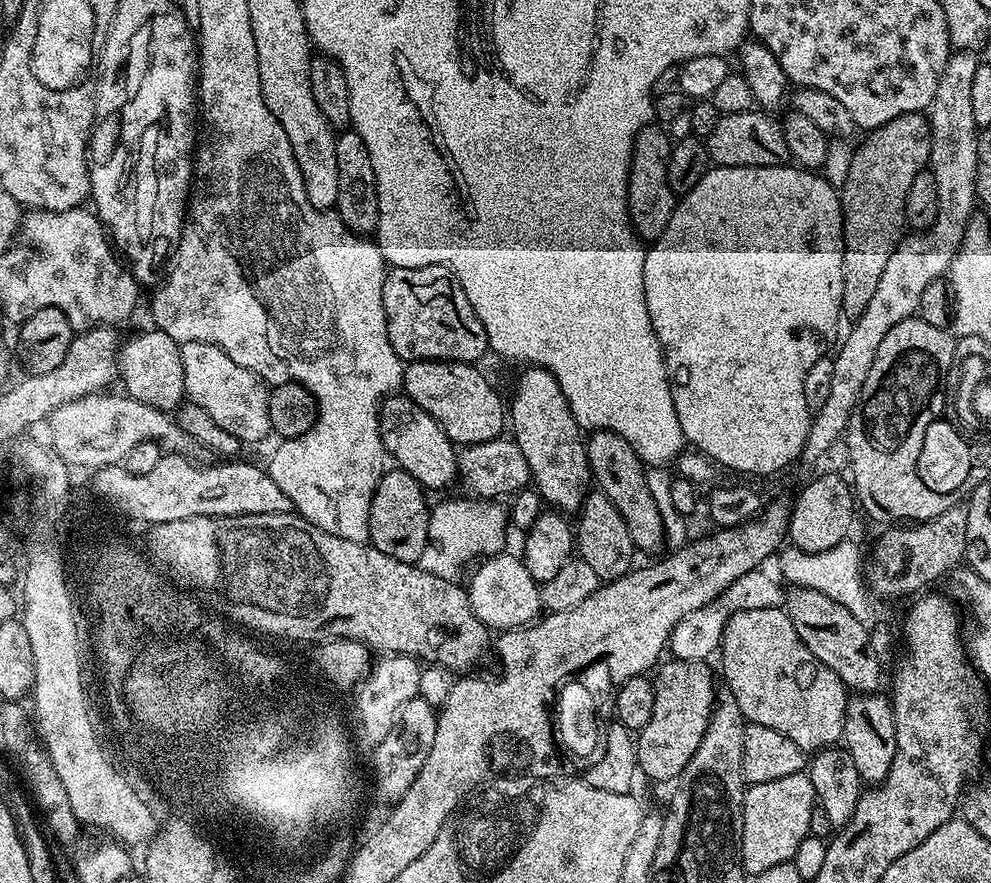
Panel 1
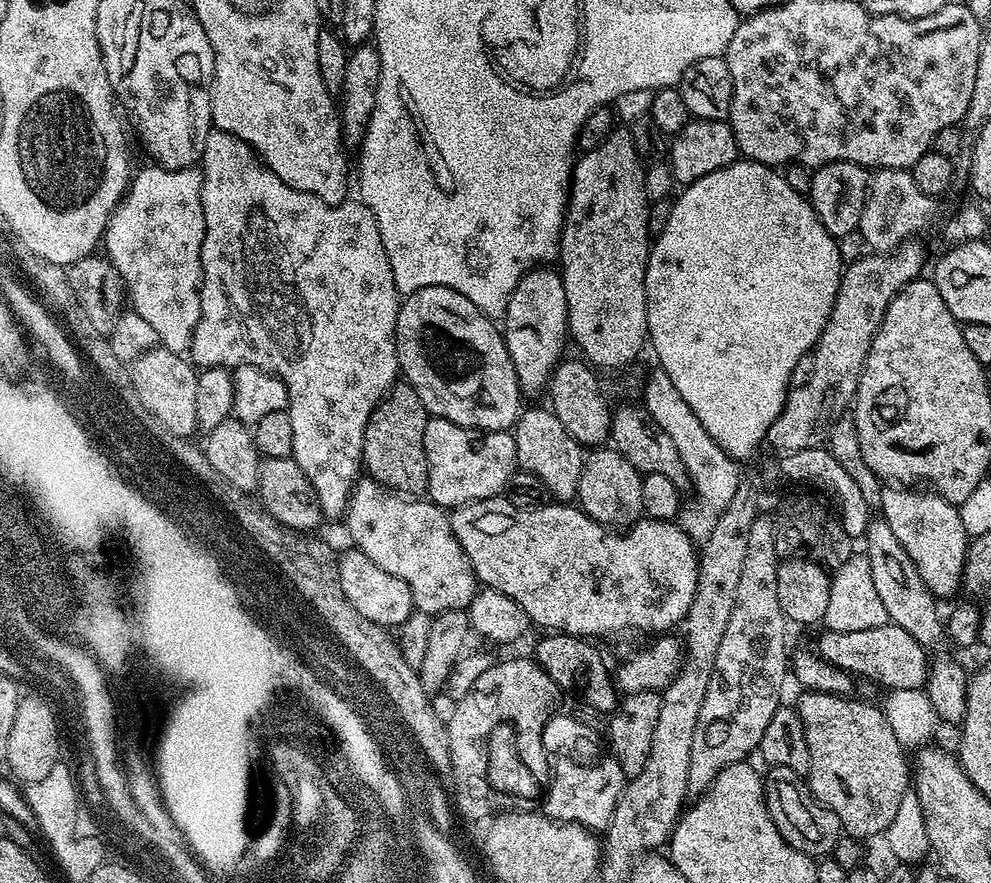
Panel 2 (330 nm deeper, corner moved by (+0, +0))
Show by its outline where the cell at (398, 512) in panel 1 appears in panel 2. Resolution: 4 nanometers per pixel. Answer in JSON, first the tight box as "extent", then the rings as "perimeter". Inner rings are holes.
{"extent":[363,382,430,498],"perimeter":[[[397,382],[388,389],[384,399],[376,405],[376,409],[370,414],[368,425],[364,431],[364,455],[363,467],[368,468],[367,475],[376,483],[384,485],[389,490],[395,490],[400,494],[407,494],[416,498],[428,491],[428,459],[424,449],[424,431],[426,422],[430,419],[428,411],[422,406],[422,398],[407,382]]]}

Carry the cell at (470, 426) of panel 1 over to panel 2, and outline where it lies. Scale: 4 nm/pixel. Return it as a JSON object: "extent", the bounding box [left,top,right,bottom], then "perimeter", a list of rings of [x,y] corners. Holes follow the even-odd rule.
{"extent":[424,416,517,510],"perimeter":[[[433,416],[426,422],[424,449],[428,459],[426,496],[444,510],[499,497],[507,489],[508,479],[517,471],[514,435],[508,430],[482,432]]]}

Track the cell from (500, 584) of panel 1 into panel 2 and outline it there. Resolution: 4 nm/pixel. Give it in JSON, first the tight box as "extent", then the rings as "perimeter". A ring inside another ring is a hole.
{"extent":[346,478,478,614],"perimeter":[[[360,478],[357,479],[351,496],[348,497],[346,513],[348,532],[356,543],[353,545],[362,554],[366,554],[366,558],[370,558],[374,566],[382,566],[386,574],[402,578],[402,582],[410,586],[413,605],[421,613],[427,614],[467,609],[478,591],[476,572],[454,534],[451,519],[447,515],[436,516],[436,512],[438,513],[437,505],[427,498],[405,498],[371,478]]]}

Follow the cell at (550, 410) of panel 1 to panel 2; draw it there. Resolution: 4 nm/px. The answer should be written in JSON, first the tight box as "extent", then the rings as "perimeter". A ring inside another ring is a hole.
{"extent":[502,267,570,393],"perimeter":[[[555,267],[532,268],[522,282],[518,282],[502,317],[502,335],[510,362],[514,362],[514,370],[518,374],[521,393],[543,393],[553,370],[565,355],[564,343],[570,340],[566,290]]]}

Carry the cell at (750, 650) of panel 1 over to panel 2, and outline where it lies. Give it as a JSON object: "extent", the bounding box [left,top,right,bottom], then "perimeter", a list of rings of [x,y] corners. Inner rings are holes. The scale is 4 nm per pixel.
{"extent":[798,692,910,838],"perimeter":[[[809,692],[803,693],[800,704],[798,703],[798,711],[804,729],[806,730],[806,744],[810,746],[810,770],[806,777],[808,785],[812,787],[812,792],[820,801],[831,810],[831,812],[840,819],[841,829],[849,836],[857,838],[865,838],[864,836],[876,836],[887,833],[890,822],[894,822],[894,814],[898,811],[898,806],[902,803],[902,798],[909,795],[910,792],[910,760],[904,757],[906,751],[905,745],[894,734],[894,730],[890,726],[890,722],[886,722],[883,711],[879,707],[876,708],[872,704],[863,704],[860,700],[852,700],[848,696],[835,696],[829,692]]]}

